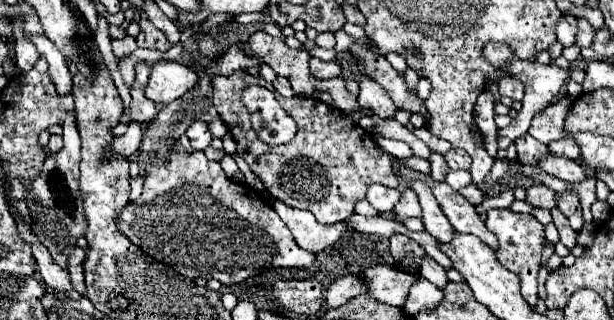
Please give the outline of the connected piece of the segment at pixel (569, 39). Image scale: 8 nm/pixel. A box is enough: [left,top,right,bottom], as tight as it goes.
[557,16,577,46]

